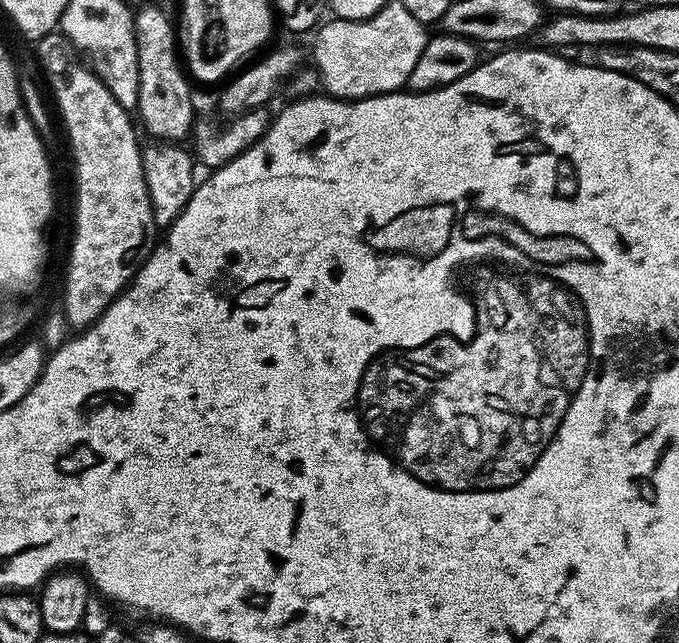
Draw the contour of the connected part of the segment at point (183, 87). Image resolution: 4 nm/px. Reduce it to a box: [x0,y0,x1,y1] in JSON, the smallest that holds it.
[134,2,193,142]

